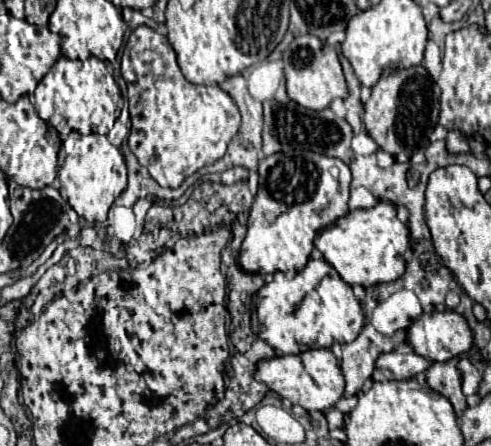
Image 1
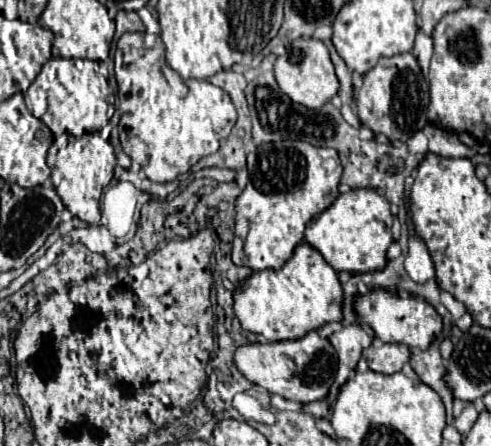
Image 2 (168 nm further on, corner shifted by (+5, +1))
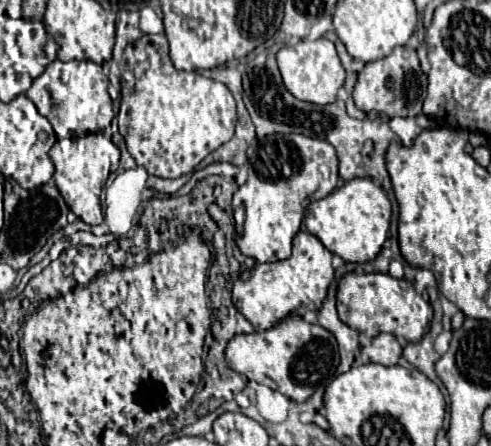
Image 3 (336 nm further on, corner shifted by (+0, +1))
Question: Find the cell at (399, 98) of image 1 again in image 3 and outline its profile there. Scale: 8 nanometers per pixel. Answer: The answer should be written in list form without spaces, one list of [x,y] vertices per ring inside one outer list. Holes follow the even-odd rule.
[[[398,46],[392,50],[392,54],[368,62],[360,72],[354,86],[354,102],[360,110],[366,114],[370,112],[384,112],[390,118],[394,116],[418,116],[422,112],[422,102],[426,98],[426,74],[420,70],[420,62],[416,56],[416,50],[410,46]]]

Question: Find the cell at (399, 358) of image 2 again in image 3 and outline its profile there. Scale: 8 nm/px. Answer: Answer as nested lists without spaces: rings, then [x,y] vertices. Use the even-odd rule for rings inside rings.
[[[380,332],[378,336],[372,338],[370,346],[364,348],[364,354],[368,356],[370,362],[382,364],[382,366],[394,366],[398,364],[398,358],[402,356],[402,346],[396,342],[392,334]]]

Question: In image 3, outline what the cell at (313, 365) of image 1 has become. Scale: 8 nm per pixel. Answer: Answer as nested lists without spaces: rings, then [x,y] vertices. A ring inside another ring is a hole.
[[[286,316],[268,330],[254,330],[250,334],[236,334],[226,350],[226,364],[244,374],[248,380],[266,384],[272,390],[282,392],[290,400],[304,402],[318,386],[326,386],[336,378],[338,368],[338,344],[336,338],[320,324],[310,324],[302,316]]]

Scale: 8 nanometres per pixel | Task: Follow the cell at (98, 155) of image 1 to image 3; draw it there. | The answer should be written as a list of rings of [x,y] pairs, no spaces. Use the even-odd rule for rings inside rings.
[[[96,132],[96,134],[86,134],[86,136],[80,136],[80,138],[58,140],[50,150],[50,160],[56,168],[54,170],[56,188],[60,190],[68,208],[78,218],[82,218],[86,224],[90,224],[90,226],[100,224],[104,220],[100,200],[102,186],[108,180],[112,164],[118,164],[120,150],[112,144],[112,140],[108,140],[104,134]]]

